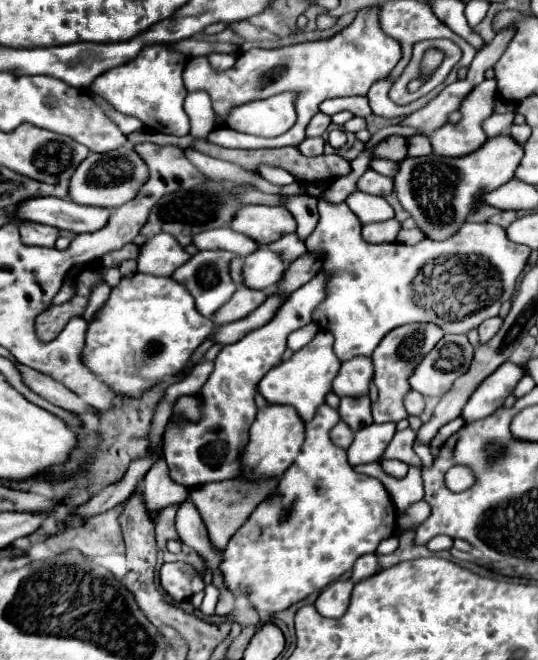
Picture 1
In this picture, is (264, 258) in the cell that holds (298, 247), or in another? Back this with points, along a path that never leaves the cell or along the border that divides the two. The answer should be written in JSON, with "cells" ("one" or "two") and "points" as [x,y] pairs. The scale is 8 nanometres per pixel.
{"cells":"two","points":[[268,246],[268,249],[271,249],[272,251],[275,251],[276,253],[280,254],[280,257],[282,258],[284,265],[287,266]]}

